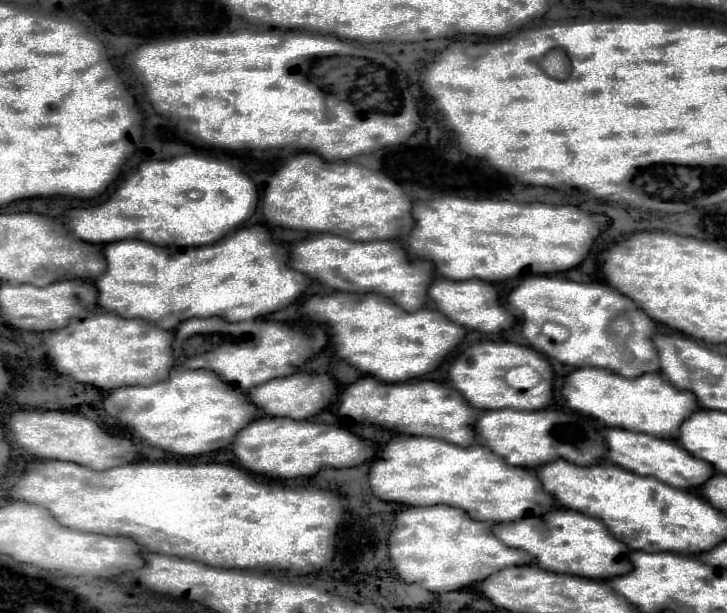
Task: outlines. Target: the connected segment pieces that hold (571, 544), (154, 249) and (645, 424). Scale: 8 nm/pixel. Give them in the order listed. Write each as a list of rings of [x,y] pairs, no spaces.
[[[562,507],[554,509],[552,527],[540,517],[526,517],[514,523],[496,523],[492,525],[492,531],[508,547],[518,547],[534,555],[536,565],[542,567],[544,571],[558,571],[558,573],[608,581],[632,569],[628,563],[630,549],[622,541],[618,541],[600,519],[582,515],[572,509],[562,509]]]
[[[262,225],[244,227],[218,243],[190,247],[178,253],[168,253],[164,247],[140,239],[124,239],[104,245],[104,255],[108,267],[102,275],[98,275],[98,279],[94,279],[94,287],[98,287],[98,307],[124,319],[146,319],[148,323],[170,331],[192,317],[220,317],[230,323],[256,319],[288,307],[308,285],[302,273],[288,267],[286,249],[280,243],[274,243],[270,231]]]
[[[582,367],[568,373],[564,377],[562,397],[572,411],[588,415],[606,427],[622,427],[666,439],[676,439],[682,421],[698,409],[696,397],[690,391],[676,389],[660,373],[626,379],[614,371],[598,367]]]

